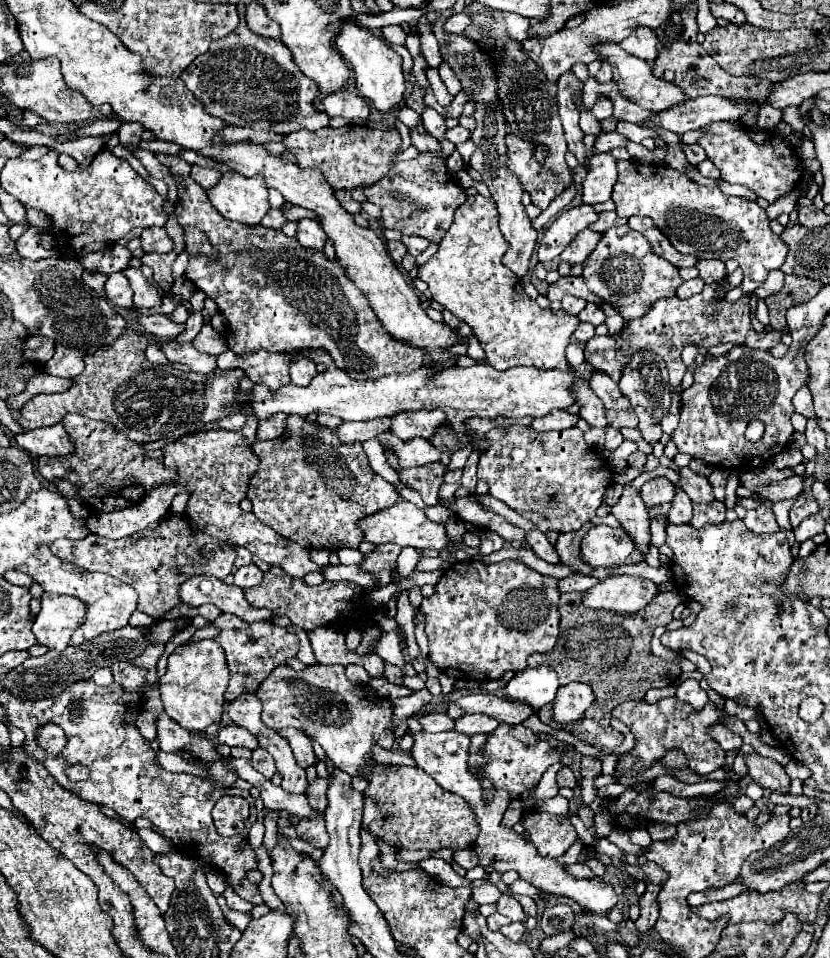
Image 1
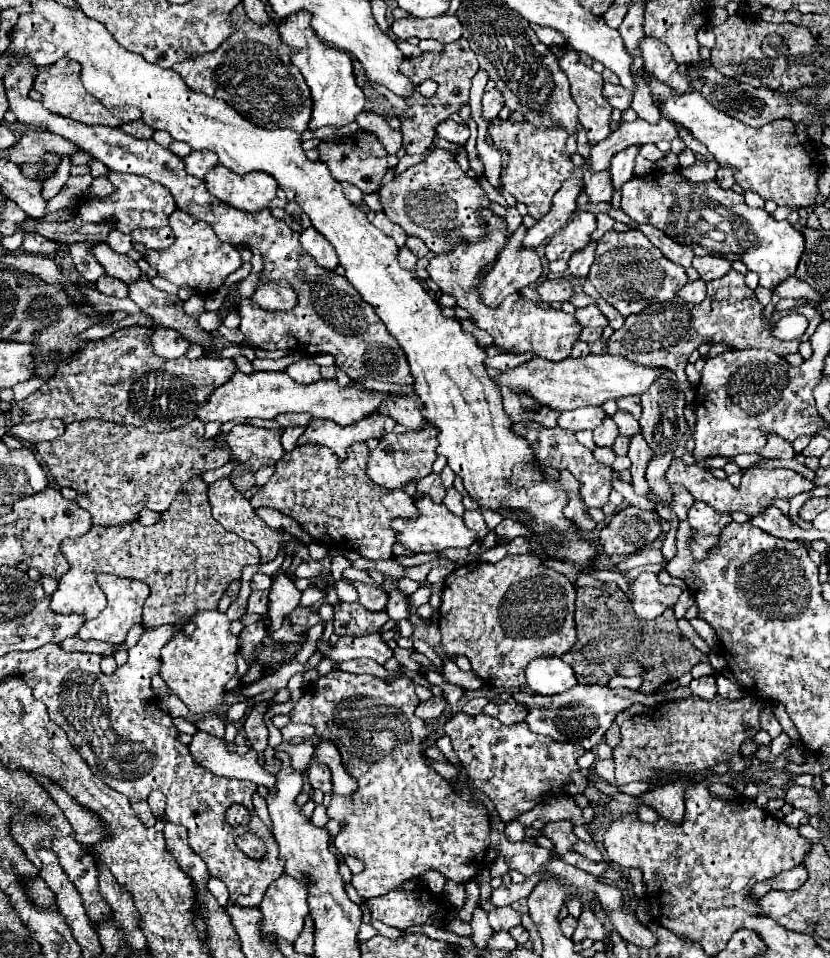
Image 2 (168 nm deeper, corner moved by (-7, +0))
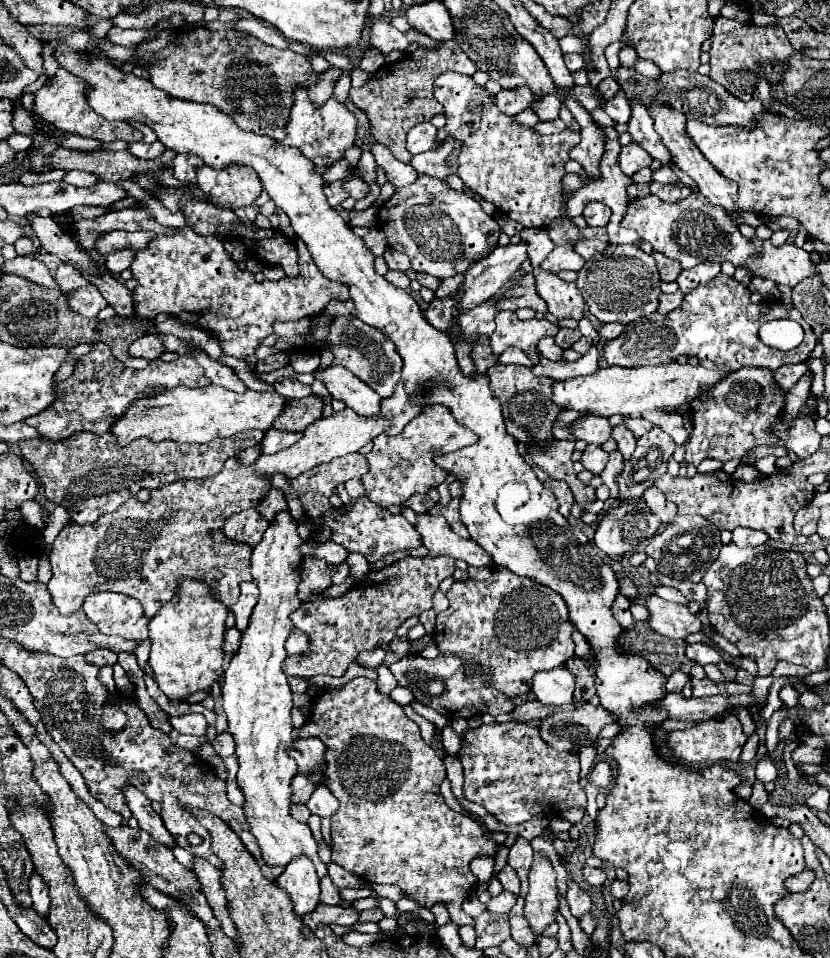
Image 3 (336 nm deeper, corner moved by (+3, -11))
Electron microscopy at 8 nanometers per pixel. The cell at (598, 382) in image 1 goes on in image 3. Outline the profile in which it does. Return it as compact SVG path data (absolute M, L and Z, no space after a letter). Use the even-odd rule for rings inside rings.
M638 417L638 419L624 419L624 425L630 427L630 431L636 435L636 439L642 437L642 435L646 435L652 429L652 423L646 421L646 419L642 419L642 417Z

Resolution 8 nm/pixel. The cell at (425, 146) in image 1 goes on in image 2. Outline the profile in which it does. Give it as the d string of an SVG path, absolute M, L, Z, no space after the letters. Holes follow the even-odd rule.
M464 38L444 44L444 54L436 52L424 52L420 58L406 58L404 64L400 64L400 72L406 74L412 84L420 84L424 80L434 80L438 82L438 92L432 98L424 98L422 94L414 92L412 96L406 98L408 102L408 112L400 116L402 122L402 136L404 136L404 148L408 154L422 154L432 140L436 138L436 124L440 120L450 118L462 104L468 102L468 90L470 90L470 80L478 72L478 60L476 54L470 50L468 42Z

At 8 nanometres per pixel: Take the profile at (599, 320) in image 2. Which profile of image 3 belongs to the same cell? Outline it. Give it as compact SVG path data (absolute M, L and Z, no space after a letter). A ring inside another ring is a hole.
M562 327L562 329L558 331L558 335L554 337L554 341L558 343L558 347L568 349L568 347L572 347L580 337L582 337L582 335L580 335L578 329L564 329L564 327Z

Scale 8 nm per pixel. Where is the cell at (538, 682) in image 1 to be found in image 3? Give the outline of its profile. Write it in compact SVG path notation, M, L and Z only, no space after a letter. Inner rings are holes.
M556 667L550 671L540 671L534 677L532 691L536 699L544 705L564 705L572 703L572 693L576 687L576 675L568 667Z

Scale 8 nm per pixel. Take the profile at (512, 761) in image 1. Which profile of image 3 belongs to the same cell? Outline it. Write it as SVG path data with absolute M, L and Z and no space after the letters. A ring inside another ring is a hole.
M510 721L468 729L462 733L458 759L464 765L466 799L482 805L504 825L524 823L540 813L558 815L572 807L586 807L586 793L578 777L578 757L554 751L540 737L538 727Z

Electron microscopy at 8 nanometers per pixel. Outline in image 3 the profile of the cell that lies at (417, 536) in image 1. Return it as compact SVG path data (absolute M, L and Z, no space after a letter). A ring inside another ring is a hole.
M418 515L416 529L422 535L422 543L430 551L430 557L448 555L462 559L474 567L494 567L490 555L486 555L486 551L482 551L482 547L474 543L474 539L462 539L460 535L456 535L442 515Z

